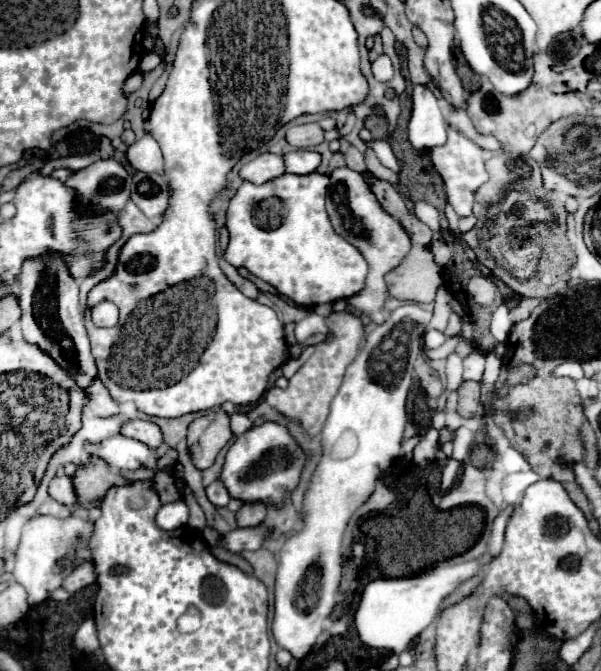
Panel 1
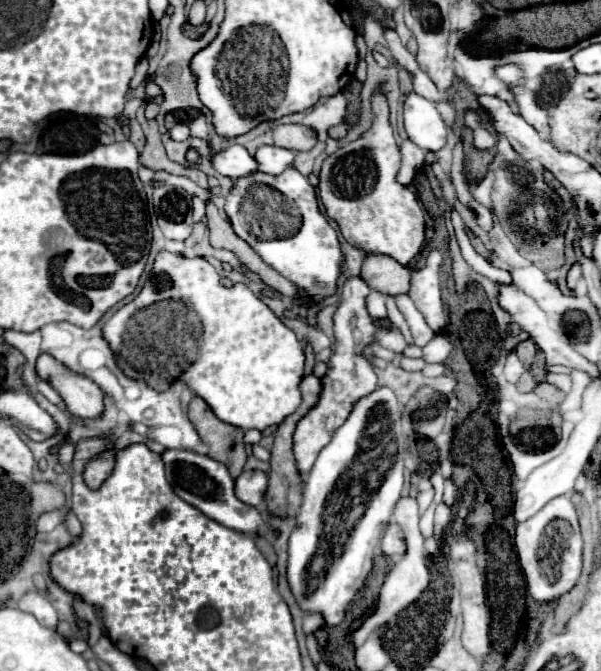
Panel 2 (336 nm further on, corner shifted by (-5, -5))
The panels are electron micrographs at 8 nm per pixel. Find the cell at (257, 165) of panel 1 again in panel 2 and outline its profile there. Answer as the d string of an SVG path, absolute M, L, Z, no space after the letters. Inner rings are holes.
M239 144L217 154L213 160L213 166L219 174L223 174L231 180L239 180L241 176L249 176L259 170L257 160L253 160L253 156Z

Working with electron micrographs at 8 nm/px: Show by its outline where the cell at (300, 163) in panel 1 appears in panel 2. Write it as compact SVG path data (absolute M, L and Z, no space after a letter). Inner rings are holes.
M261 146L255 154L255 160L259 162L259 170L267 174L281 174L285 168L293 166L295 152L279 146Z

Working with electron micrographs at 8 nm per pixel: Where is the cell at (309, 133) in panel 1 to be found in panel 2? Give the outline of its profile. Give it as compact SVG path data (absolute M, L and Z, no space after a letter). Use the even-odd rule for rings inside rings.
M285 124L285 126L277 126L273 130L273 138L275 144L281 148L289 148L295 152L303 152L303 150L311 150L317 142L317 134L315 130L301 126L301 124Z

